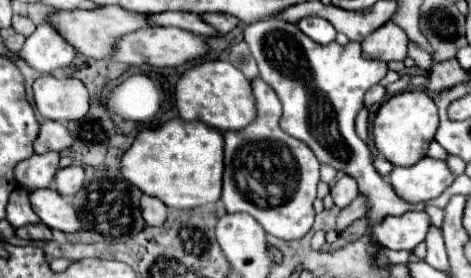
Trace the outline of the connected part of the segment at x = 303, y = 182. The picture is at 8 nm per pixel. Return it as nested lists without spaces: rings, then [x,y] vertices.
[[[262,77],[252,79],[252,95],[256,99],[254,121],[240,131],[224,131],[222,203],[228,213],[242,211],[252,215],[264,231],[274,237],[286,241],[300,239],[314,223],[312,203],[320,182],[320,163],[306,143],[280,129],[278,119],[282,115],[282,105]]]

